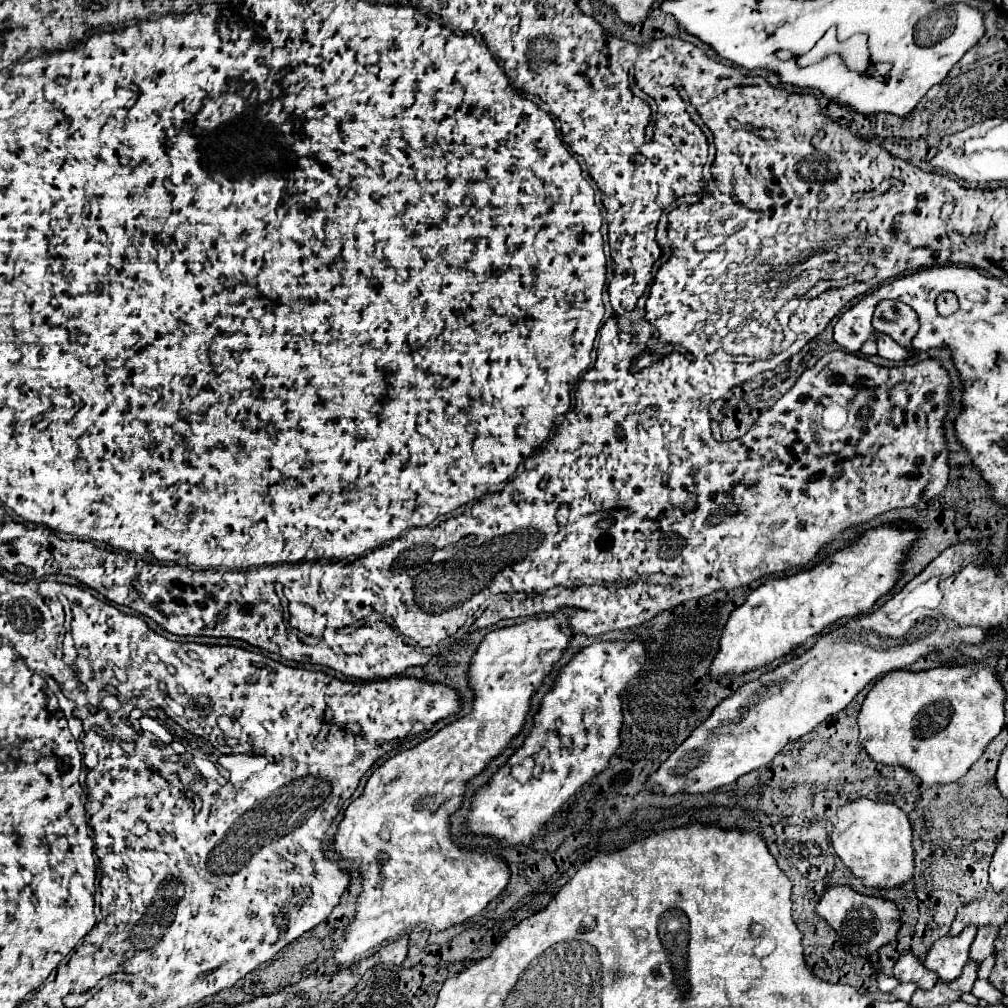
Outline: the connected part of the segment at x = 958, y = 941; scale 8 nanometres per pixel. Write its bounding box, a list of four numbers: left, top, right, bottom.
[925,924,977,982]

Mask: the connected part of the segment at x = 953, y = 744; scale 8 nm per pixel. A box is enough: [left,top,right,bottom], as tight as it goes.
[859,664,1005,786]

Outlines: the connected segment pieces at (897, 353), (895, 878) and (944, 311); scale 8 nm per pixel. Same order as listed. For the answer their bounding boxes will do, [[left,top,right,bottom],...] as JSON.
[[877,336,909,360],[831,798,913,888],[936,292,959,316]]

